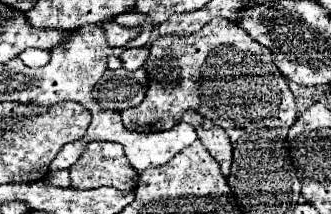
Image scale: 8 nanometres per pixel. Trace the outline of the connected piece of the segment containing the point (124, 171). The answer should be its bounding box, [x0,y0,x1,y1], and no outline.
[69,142,139,191]

